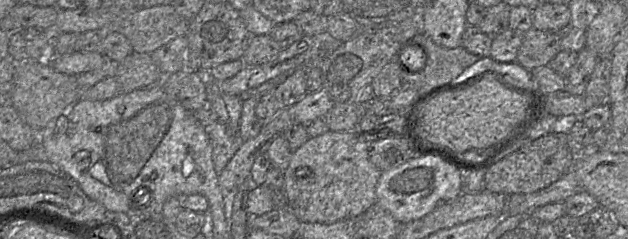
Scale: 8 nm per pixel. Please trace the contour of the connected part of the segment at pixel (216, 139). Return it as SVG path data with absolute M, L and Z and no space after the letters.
M220 121L204 128L212 146L214 169L219 175L239 150L243 140L237 133L231 133L227 126Z

